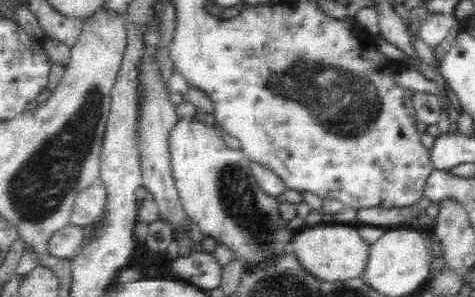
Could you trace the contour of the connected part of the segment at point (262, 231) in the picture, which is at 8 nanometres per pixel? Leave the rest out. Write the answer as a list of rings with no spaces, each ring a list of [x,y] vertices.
[[[193,117],[179,118],[168,137],[170,142],[170,165],[175,187],[190,222],[198,225],[200,232],[224,245],[232,251],[233,259],[242,262],[246,269],[256,269],[264,263],[276,261],[290,253],[294,237],[299,230],[288,229],[288,222],[280,215],[280,203],[272,195],[267,195],[256,182],[248,157],[241,149],[226,145],[220,131]]]

